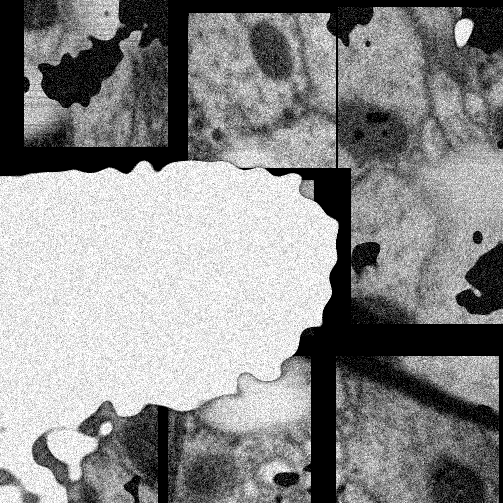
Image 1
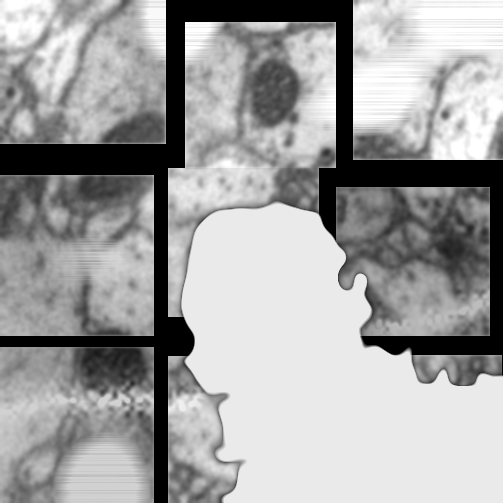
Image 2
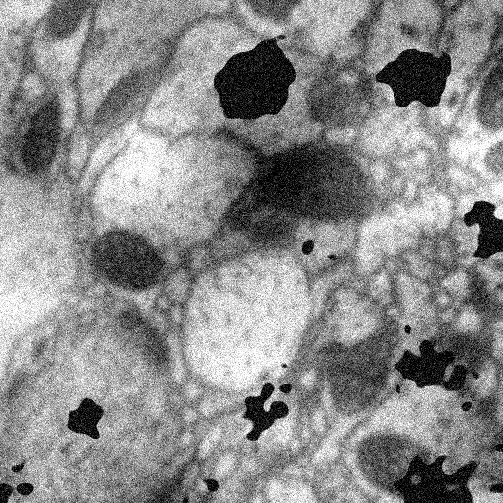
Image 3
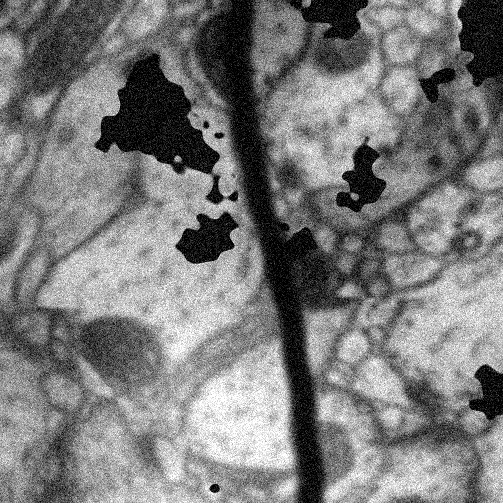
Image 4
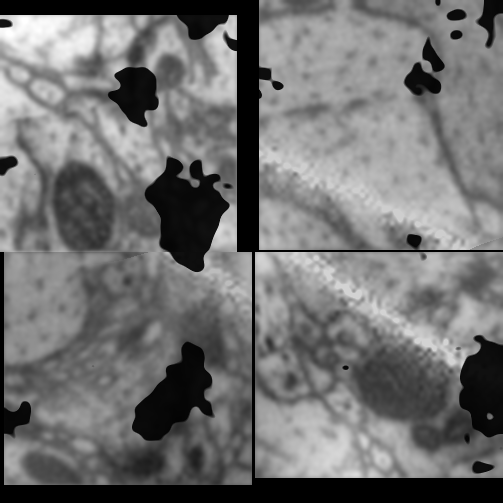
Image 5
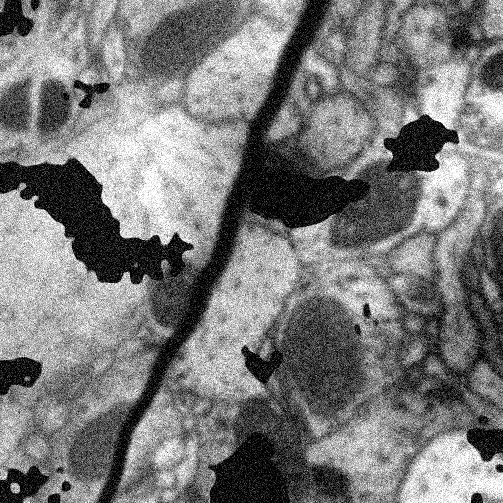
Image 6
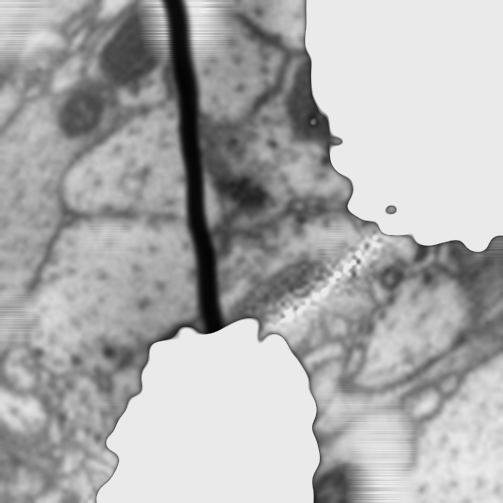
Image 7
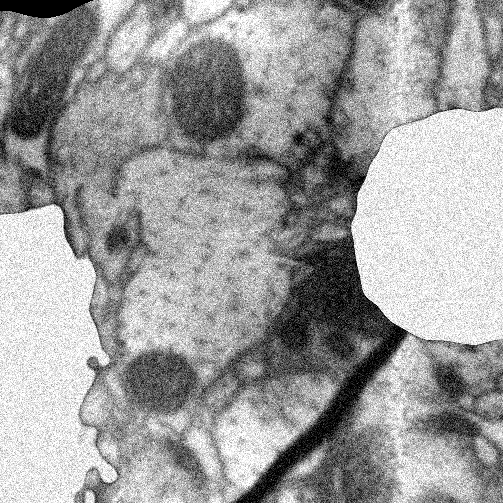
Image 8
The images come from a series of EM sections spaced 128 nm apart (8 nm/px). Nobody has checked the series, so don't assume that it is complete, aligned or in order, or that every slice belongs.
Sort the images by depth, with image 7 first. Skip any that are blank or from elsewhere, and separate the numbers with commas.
7, 5, 4, 8, 3, 2, 1, 6

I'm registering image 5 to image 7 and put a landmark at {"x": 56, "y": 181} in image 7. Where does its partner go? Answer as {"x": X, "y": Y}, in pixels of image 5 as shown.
{"x": 447, "y": 50}

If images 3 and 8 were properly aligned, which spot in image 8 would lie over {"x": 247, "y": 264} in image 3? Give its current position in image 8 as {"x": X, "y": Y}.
{"x": 306, "y": 388}

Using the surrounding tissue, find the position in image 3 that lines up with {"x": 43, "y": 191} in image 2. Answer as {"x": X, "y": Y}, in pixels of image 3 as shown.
{"x": 75, "y": 112}

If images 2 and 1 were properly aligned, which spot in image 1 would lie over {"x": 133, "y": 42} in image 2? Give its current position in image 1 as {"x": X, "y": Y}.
{"x": 380, "y": 51}

